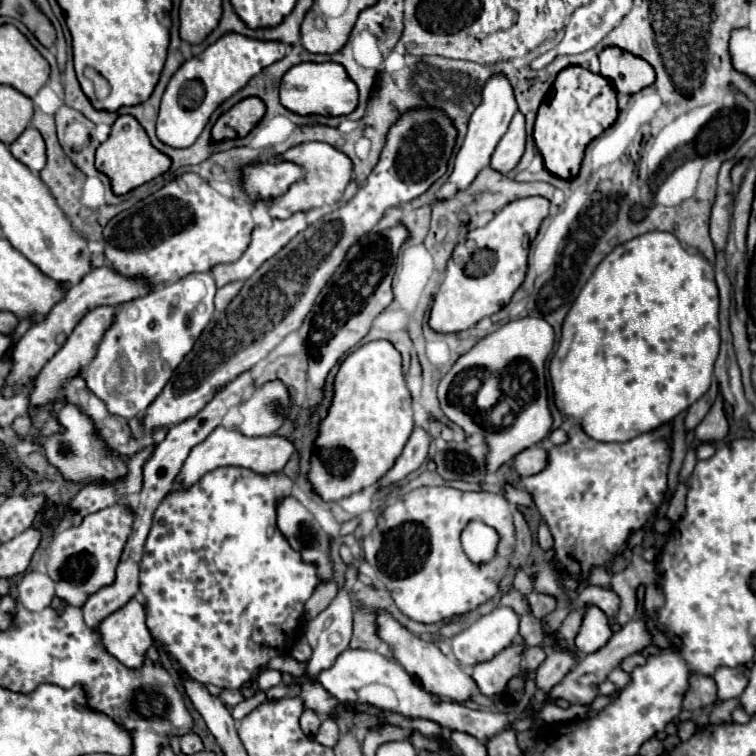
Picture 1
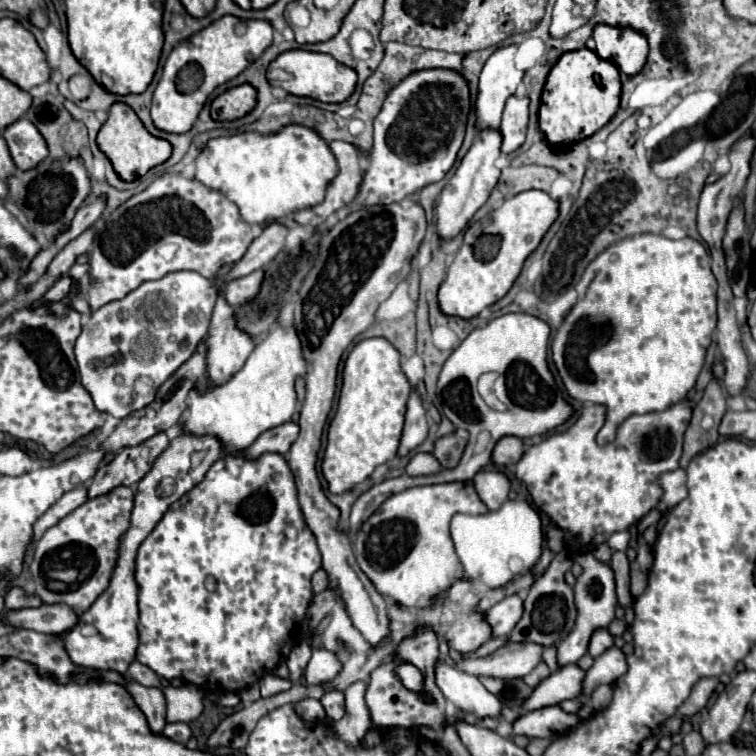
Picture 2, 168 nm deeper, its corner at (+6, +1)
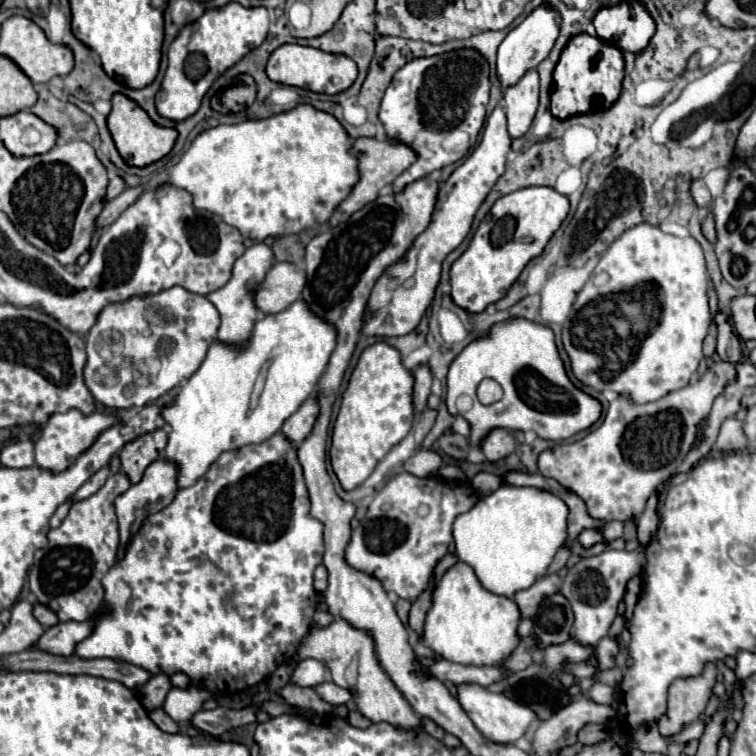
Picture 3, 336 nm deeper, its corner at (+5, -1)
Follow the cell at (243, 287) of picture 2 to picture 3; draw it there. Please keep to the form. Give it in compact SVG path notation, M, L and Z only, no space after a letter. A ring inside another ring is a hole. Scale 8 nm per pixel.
M277 262L261 286L255 288L255 304L261 312L273 314L299 300L307 276L291 262Z

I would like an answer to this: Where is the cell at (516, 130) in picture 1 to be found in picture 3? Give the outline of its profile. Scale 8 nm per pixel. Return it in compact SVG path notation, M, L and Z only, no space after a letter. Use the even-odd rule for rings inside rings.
M535 68L527 70L521 80L505 88L505 112L511 138L521 138L539 106L539 74Z

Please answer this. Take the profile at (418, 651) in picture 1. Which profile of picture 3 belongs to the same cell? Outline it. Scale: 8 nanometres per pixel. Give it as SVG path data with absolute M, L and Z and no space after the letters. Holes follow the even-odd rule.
M461 684L457 688L459 688L459 704L463 706L471 722L485 738L489 738L495 744L511 744L519 740L527 732L529 724L537 718L537 714L529 706L507 698L505 694L493 694L477 684Z

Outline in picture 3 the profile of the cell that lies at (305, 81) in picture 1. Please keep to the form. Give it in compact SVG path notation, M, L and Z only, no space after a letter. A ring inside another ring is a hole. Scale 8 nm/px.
M283 44L269 56L267 76L273 82L281 82L287 86L299 86L313 92L325 92L325 94L339 94L355 82L357 64L343 54L331 54L311 46L301 46L301 44Z

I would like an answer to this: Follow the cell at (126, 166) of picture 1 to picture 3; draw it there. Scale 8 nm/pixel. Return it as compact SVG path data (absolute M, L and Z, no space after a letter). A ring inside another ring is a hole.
M119 92L113 96L111 102L113 102L113 110L107 118L107 124L109 124L111 136L115 140L115 146L117 146L119 154L123 156L123 160L129 166L147 166L151 162L161 160L163 156L167 156L171 152L171 148L177 140L177 130L175 128L157 126L137 102L133 102L131 98L127 98Z

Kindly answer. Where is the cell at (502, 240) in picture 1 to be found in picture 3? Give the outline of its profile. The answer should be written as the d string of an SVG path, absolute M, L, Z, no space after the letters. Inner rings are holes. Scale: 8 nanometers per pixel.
M529 186L529 188L521 188L517 192L511 192L507 196L501 196L493 204L489 216L479 224L469 248L451 266L451 288L453 288L451 296L453 296L455 304L469 312L483 312L489 304L501 300L507 294L507 290L511 288L511 284L519 278L519 274L527 266L527 262L543 252L549 238L557 232L557 228L565 220L567 212L569 212L567 196L563 196L557 190L547 188L547 186Z

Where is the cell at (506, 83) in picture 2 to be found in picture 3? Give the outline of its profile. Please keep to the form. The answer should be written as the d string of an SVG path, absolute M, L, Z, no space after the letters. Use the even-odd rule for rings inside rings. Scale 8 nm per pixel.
M543 2L531 14L527 14L527 18L519 26L515 26L505 36L505 40L499 46L499 54L497 54L497 74L499 74L499 80L503 86L515 84L529 68L535 68L541 60L547 58L547 54L551 52L551 48L559 36L557 18L559 18L559 12L551 4Z

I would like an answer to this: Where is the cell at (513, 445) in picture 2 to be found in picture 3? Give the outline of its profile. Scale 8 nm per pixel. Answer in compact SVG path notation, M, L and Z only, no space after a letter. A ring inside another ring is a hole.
M495 428L483 438L479 448L489 462L495 462L495 460L501 460L501 458L509 456L515 450L515 438L509 430Z

